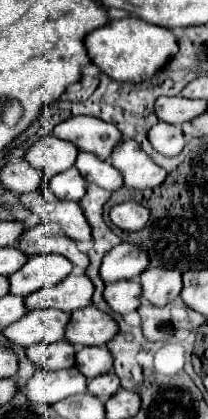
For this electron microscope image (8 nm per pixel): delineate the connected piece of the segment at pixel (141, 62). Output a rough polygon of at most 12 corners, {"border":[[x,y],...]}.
{"border":[[111,20],[83,40],[117,82],[149,80],[177,50],[171,30]]}

